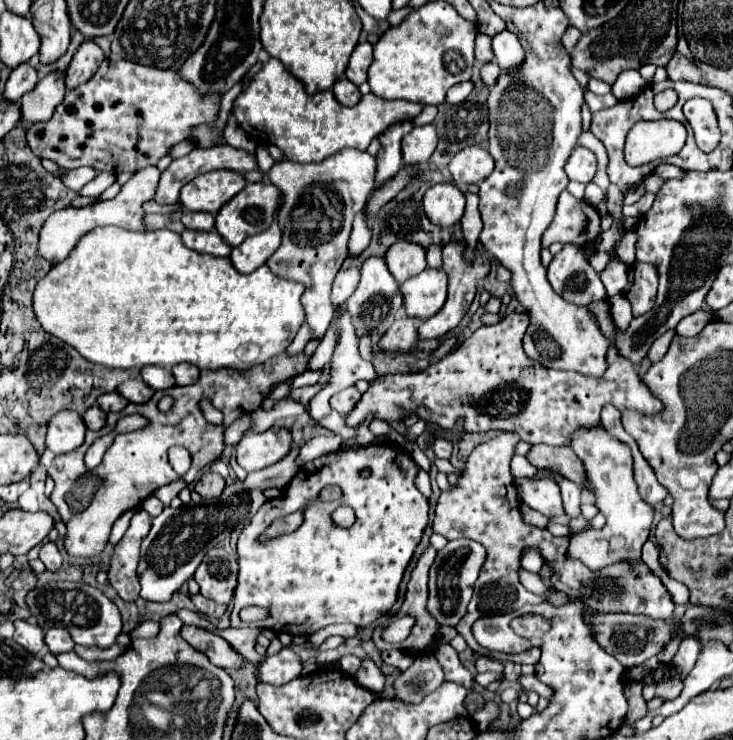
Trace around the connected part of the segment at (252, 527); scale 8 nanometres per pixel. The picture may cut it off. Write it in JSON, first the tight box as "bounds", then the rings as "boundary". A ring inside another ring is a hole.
{"bounds":[230,441,429,637],"boundary":[[[390,441],[380,447],[328,453],[324,457],[306,463],[300,469],[300,473],[292,479],[288,489],[278,499],[266,501],[260,507],[260,511],[252,517],[250,525],[244,527],[240,533],[238,539],[240,573],[238,573],[238,587],[234,593],[234,609],[230,613],[232,627],[254,625],[260,629],[270,629],[274,633],[308,637],[332,623],[354,623],[356,627],[366,627],[374,623],[382,613],[386,613],[394,605],[402,575],[429,521],[428,499],[416,489],[414,479],[416,479],[416,463],[398,445],[392,445]],[[362,467],[370,469],[368,483],[358,475]],[[326,485],[338,485],[342,489],[342,497],[334,503],[312,503],[304,511],[304,523],[294,533],[260,541],[260,535],[270,527],[272,521],[302,509],[310,499],[316,499],[322,487]],[[338,505],[348,505],[356,511],[356,523],[350,529],[342,529],[334,525],[334,521],[330,519],[332,511]],[[248,605],[268,609],[268,619],[256,623],[244,623],[242,619],[238,619],[238,613]]]}

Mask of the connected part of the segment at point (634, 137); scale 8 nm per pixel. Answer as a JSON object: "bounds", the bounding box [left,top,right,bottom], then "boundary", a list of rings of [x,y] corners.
{"bounds":[626,121,686,165],"boundary":[[[640,121],[626,139],[626,161],[630,165],[644,165],[654,159],[676,155],[686,143],[686,127],[680,121]]]}

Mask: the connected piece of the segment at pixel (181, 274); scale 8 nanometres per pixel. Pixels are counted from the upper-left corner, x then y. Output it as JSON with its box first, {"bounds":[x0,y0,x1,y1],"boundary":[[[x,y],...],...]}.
{"bounds":[32,227,304,369],"boundary":[[[100,227],[100,229],[92,229],[92,233],[84,235],[76,243],[76,249],[72,249],[72,253],[62,263],[54,265],[46,273],[46,277],[42,277],[38,281],[38,285],[34,289],[34,297],[32,297],[32,309],[34,309],[36,321],[42,325],[42,329],[46,333],[72,345],[82,357],[86,357],[86,361],[92,361],[92,363],[102,365],[102,367],[118,367],[118,369],[130,369],[136,365],[138,367],[144,367],[144,365],[172,367],[176,363],[186,361],[186,363],[196,365],[198,369],[222,369],[222,367],[250,369],[250,367],[260,365],[260,363],[268,361],[270,357],[282,353],[292,343],[294,335],[298,333],[298,329],[304,323],[304,309],[300,303],[302,293],[304,293],[304,285],[276,277],[266,265],[262,265],[260,269],[256,269],[250,275],[242,275],[232,267],[230,259],[196,253],[196,251],[184,247],[184,243],[180,241],[180,235],[170,231],[170,229],[136,233],[136,231],[126,231],[120,227]]]}

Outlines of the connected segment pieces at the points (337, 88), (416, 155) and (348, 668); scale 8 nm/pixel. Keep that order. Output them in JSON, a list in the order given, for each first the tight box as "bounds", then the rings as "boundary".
[{"bounds":[332,77,362,107],"boundary":[[[340,77],[340,79],[334,83],[332,91],[334,91],[338,103],[342,103],[342,105],[346,105],[346,107],[354,107],[354,105],[360,101],[360,97],[362,97],[360,91],[358,91],[358,87],[356,87],[352,81],[348,81],[346,77]]]},{"bounds":[402,125,438,167],"boundary":[[[434,125],[414,127],[402,141],[404,165],[408,165],[408,167],[424,165],[430,159],[430,155],[434,153],[436,143],[438,143],[438,137],[436,137]]]},{"bounds":[338,655,360,677],"boundary":[[[346,655],[346,657],[342,657],[342,659],[338,661],[338,667],[340,667],[344,673],[348,673],[350,677],[354,677],[354,675],[356,675],[358,665],[360,665],[360,659],[358,659],[358,657],[354,657],[354,655]]]}]

